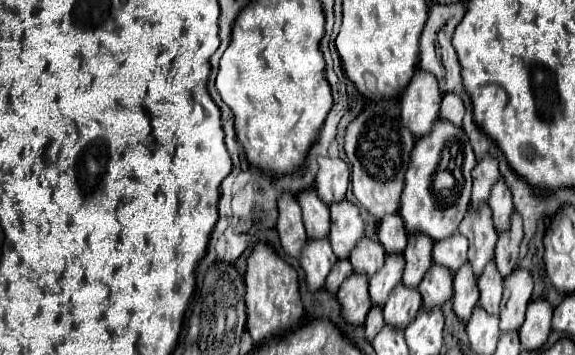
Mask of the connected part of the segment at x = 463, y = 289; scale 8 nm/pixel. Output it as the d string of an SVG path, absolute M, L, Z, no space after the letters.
M465 264L453 276L453 312L463 322L467 322L469 316L471 316L471 310L477 304L477 300L479 300L477 276L473 274L471 266Z

